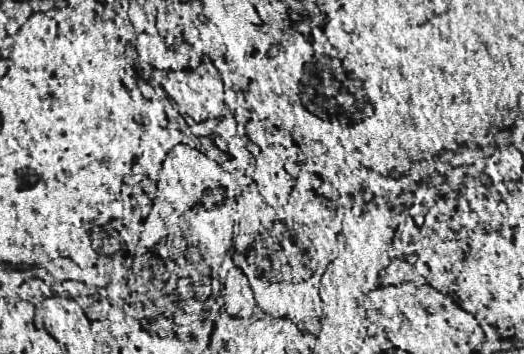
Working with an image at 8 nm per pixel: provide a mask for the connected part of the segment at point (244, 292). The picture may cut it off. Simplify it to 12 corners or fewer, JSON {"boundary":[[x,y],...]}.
{"boundary":[[237,268],[223,278],[225,312],[253,308],[253,292]]}

